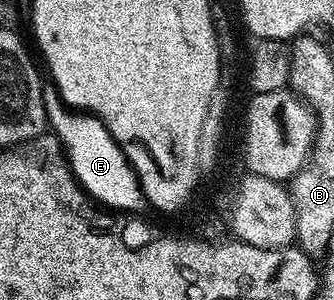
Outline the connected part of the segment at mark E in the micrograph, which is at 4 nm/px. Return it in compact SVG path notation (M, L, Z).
M52 82L43 85L42 95L47 125L62 142L74 176L81 183L82 189L107 209L134 216L145 213L144 210L149 207L149 202L143 194L138 177L135 176L126 154L120 149L103 122L93 114L67 108Z

